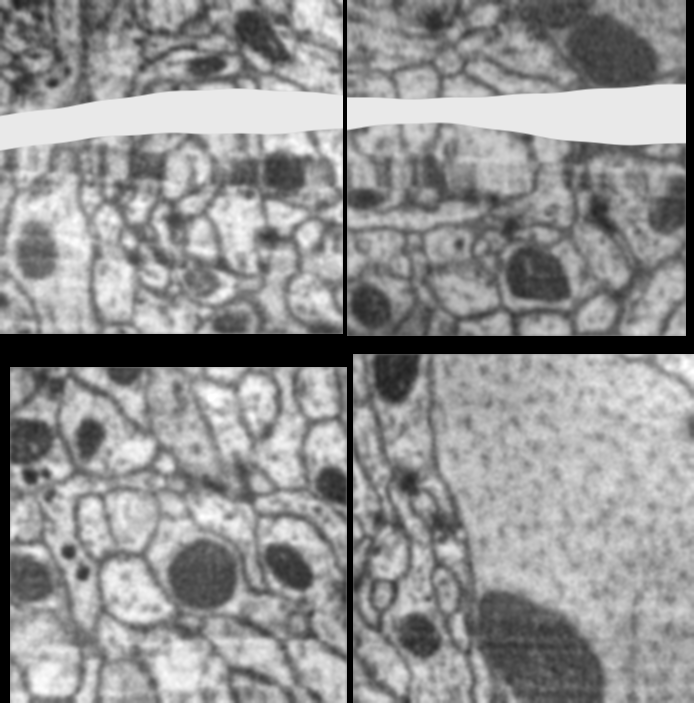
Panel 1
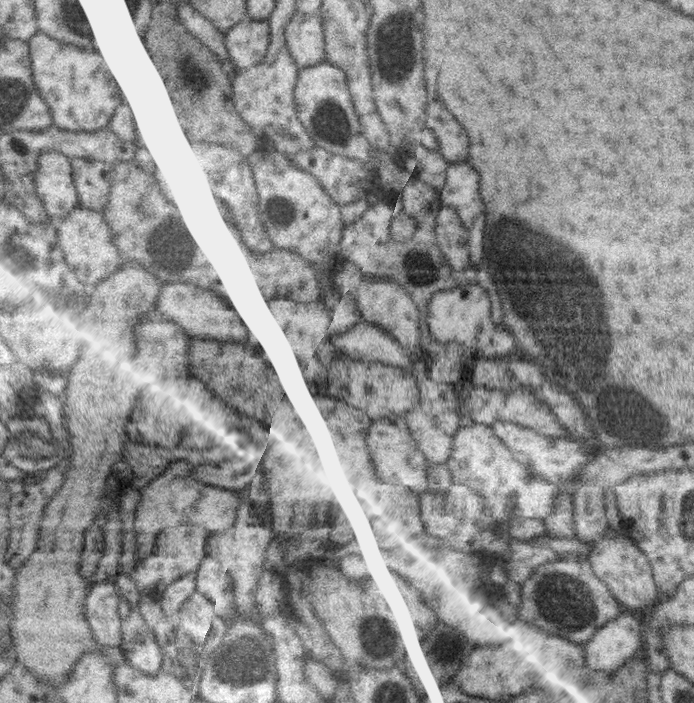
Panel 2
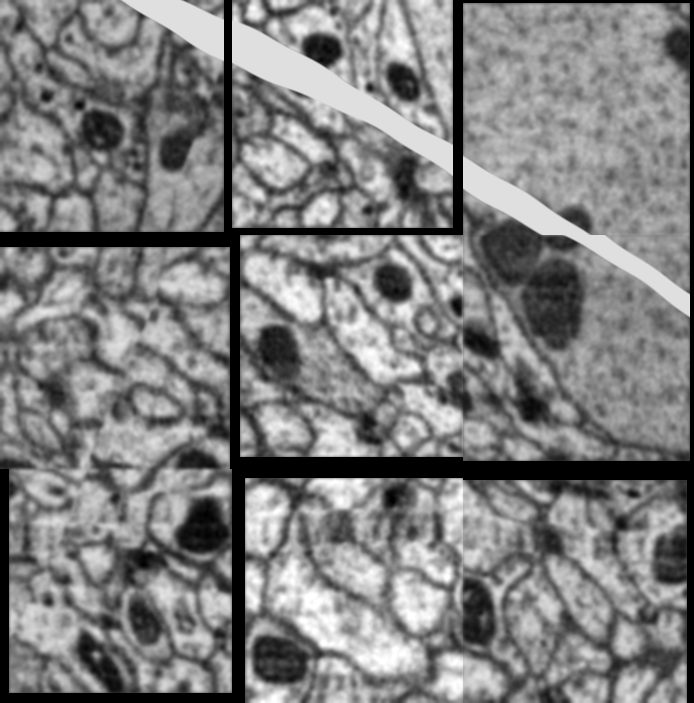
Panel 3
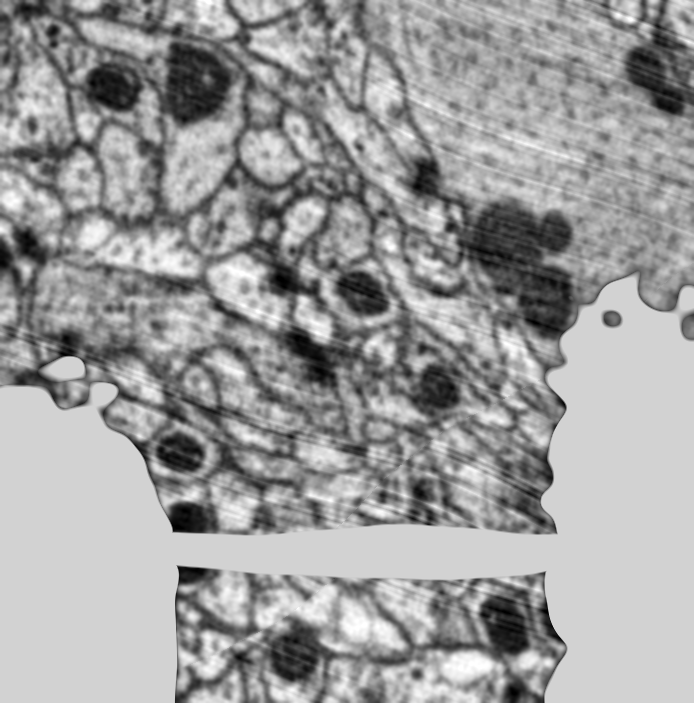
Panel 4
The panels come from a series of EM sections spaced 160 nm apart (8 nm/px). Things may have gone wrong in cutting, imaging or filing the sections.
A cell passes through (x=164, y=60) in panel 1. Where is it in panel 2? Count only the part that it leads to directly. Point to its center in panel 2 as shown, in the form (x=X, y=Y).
(x=233, y=475)

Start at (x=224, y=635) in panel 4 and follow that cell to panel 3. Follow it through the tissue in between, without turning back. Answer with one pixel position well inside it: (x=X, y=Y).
(x=217, y=606)

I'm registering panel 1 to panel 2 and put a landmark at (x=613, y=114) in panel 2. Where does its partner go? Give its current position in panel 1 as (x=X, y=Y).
(x=603, y=474)

